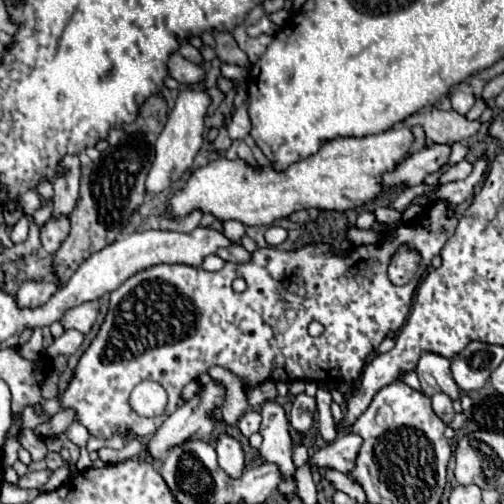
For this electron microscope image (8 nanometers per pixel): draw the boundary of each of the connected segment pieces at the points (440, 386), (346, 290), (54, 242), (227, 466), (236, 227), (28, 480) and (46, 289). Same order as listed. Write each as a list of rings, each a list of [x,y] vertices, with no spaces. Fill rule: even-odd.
[[[423,352],[415,372],[419,376],[423,394],[433,396],[437,392],[445,392],[453,400],[459,398],[459,388],[451,376],[449,360],[445,356],[439,356],[435,352]]]
[[[435,202],[435,204],[431,204],[429,208],[425,208],[425,216],[419,218],[417,224],[407,224],[407,226],[403,224],[403,226],[399,226],[399,228],[397,228],[397,238],[393,238],[393,240],[391,240],[391,238],[385,238],[385,240],[377,246],[379,250],[371,250],[371,246],[357,246],[357,248],[353,246],[347,256],[339,256],[339,254],[333,254],[333,252],[329,250],[329,246],[323,246],[323,244],[319,244],[319,246],[303,246],[303,248],[299,248],[299,250],[295,250],[295,252],[283,252],[283,250],[277,250],[277,248],[259,248],[259,250],[251,252],[251,260],[249,260],[249,262],[243,262],[243,264],[225,262],[225,266],[223,266],[219,272],[205,272],[205,270],[199,268],[199,266],[187,266],[187,264],[157,264],[157,266],[151,266],[149,270],[137,272],[135,276],[127,278],[115,292],[111,292],[111,298],[109,298],[109,314],[107,314],[107,318],[105,318],[105,322],[103,322],[103,326],[101,326],[97,338],[91,342],[91,346],[87,348],[87,352],[81,356],[81,360],[79,360],[79,364],[77,364],[77,370],[75,370],[75,378],[71,380],[69,388],[59,396],[59,402],[61,402],[63,408],[75,408],[75,410],[77,410],[77,420],[89,430],[91,436],[97,436],[97,438],[111,438],[113,432],[121,432],[121,434],[123,434],[123,432],[127,432],[127,430],[131,430],[131,432],[137,434],[137,436],[147,436],[147,434],[153,434],[153,432],[161,426],[161,422],[163,422],[171,412],[175,412],[177,400],[181,398],[181,388],[183,388],[187,382],[197,380],[201,372],[207,372],[207,370],[209,370],[211,366],[215,366],[215,364],[225,366],[225,368],[229,368],[231,372],[235,372],[235,374],[243,380],[245,390],[249,390],[249,388],[253,388],[253,386],[257,386],[257,384],[261,384],[261,382],[265,382],[265,380],[275,380],[275,382],[293,382],[293,380],[303,380],[303,382],[305,382],[305,380],[311,380],[311,382],[335,382],[335,380],[353,382],[353,380],[359,378],[359,374],[361,374],[361,370],[363,370],[363,366],[365,366],[367,356],[381,344],[381,340],[385,338],[385,334],[387,334],[389,330],[399,330],[399,328],[403,326],[403,322],[405,322],[405,318],[407,318],[407,314],[409,314],[411,296],[413,296],[413,292],[415,292],[415,288],[417,288],[417,284],[419,284],[421,274],[423,274],[423,272],[427,270],[427,266],[431,264],[431,258],[441,252],[441,248],[443,248],[443,244],[447,242],[447,238],[455,232],[455,226],[457,226],[457,218],[455,218],[453,208],[451,208],[447,202]],[[399,246],[409,246],[409,250],[417,250],[419,256],[421,256],[421,264],[419,264],[419,270],[417,270],[415,278],[413,278],[409,284],[405,284],[405,286],[395,286],[395,284],[389,280],[389,276],[387,276],[389,260],[393,258],[393,254],[397,252]],[[239,276],[247,282],[247,290],[241,292],[241,294],[237,294],[237,292],[233,290],[233,286],[231,286],[233,280],[239,278]],[[313,320],[317,320],[317,322],[321,322],[321,324],[325,326],[325,332],[323,332],[319,338],[313,338],[313,336],[309,336],[309,332],[307,332],[307,326],[309,326]],[[141,380],[159,382],[159,384],[167,390],[169,402],[167,402],[167,408],[165,408],[165,412],[163,412],[161,416],[143,418],[143,416],[135,414],[135,410],[131,408],[131,404],[129,404],[129,394],[131,394],[131,390],[133,390]]]
[[[49,216],[49,220],[41,226],[41,244],[47,252],[55,252],[67,238],[67,234],[69,234],[69,218]]]
[[[221,432],[215,440],[215,450],[217,450],[217,458],[219,458],[219,466],[233,478],[237,478],[245,466],[245,456],[241,450],[241,444],[231,438],[229,434]]]
[[[223,222],[223,234],[231,240],[231,242],[239,242],[241,236],[245,234],[245,226],[241,222]]]
[[[43,470],[43,472],[29,472],[27,476],[19,478],[19,486],[21,488],[41,488],[51,476],[51,470]]]
[[[53,274],[51,280],[27,280],[17,291],[17,304],[20,308],[35,308],[45,304],[51,294],[59,288],[59,278]]]

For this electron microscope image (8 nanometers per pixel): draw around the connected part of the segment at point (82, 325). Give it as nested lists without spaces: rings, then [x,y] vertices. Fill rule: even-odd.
[[[101,298],[95,300],[95,302],[85,302],[81,306],[75,306],[75,308],[69,308],[63,318],[61,318],[61,324],[65,330],[79,330],[83,334],[89,334],[95,320],[97,320],[97,314],[99,314],[99,308],[101,308]]]

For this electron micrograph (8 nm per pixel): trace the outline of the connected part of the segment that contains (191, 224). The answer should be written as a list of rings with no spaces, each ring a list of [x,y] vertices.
[[[195,210],[193,214],[189,214],[187,218],[183,218],[181,222],[179,222],[179,230],[183,232],[183,234],[187,234],[187,232],[191,232],[191,230],[195,230],[197,228],[197,224],[199,224],[199,220],[201,220],[201,212],[199,210]]]

